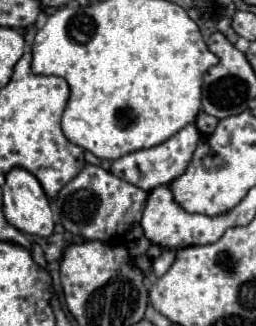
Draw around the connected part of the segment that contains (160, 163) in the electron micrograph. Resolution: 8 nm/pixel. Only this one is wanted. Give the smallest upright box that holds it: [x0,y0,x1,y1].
[111,123,201,193]

